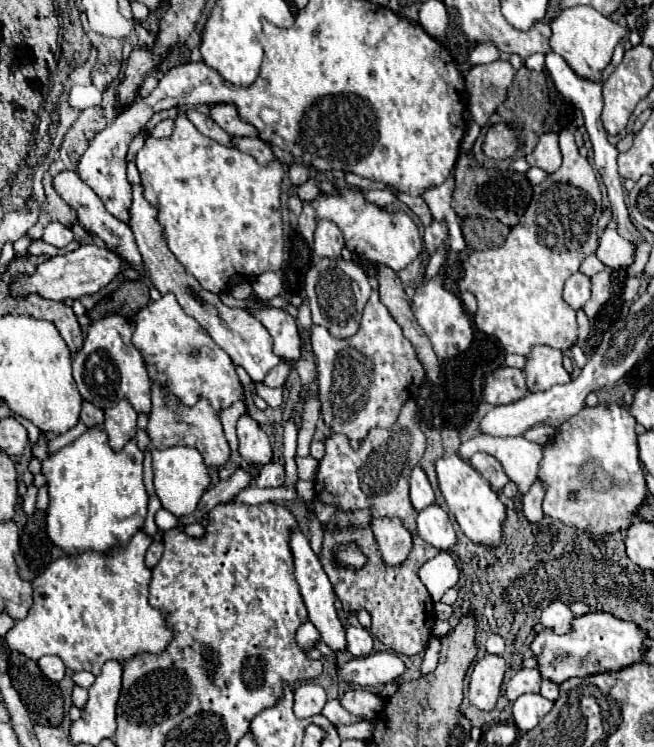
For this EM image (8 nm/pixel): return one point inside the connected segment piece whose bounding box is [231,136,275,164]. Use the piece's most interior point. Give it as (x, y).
(252, 145)

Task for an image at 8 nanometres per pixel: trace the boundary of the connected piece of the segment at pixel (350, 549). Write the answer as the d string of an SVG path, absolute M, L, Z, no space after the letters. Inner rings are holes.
M345 546L345 548L341 548L339 552L335 552L335 556L339 558L339 564L351 564L351 566L355 566L355 568L359 568L359 566L363 566L365 564L365 556L357 550L357 546Z

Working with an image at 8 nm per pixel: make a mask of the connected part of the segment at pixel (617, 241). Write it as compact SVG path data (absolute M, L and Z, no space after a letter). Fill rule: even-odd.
M605 228L595 256L609 268L627 268L633 262L635 246L629 240L623 240L613 228Z

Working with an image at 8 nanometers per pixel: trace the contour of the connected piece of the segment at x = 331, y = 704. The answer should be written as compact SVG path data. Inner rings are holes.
M327 700L327 704L323 706L321 714L335 726L343 726L343 724L353 724L357 718L353 714L349 714L347 710L341 708L339 700Z

